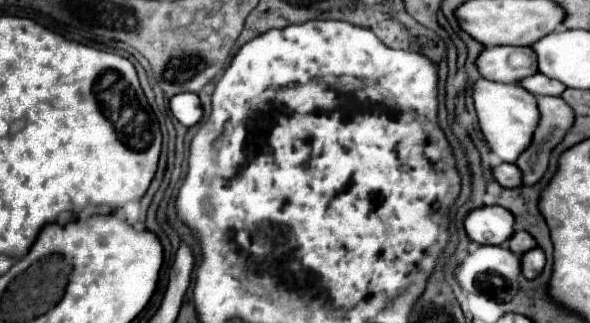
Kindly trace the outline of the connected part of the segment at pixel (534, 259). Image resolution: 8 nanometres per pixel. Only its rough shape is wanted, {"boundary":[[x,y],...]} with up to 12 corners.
{"boundary":[[541,248],[529,250],[521,258],[527,280],[535,280],[545,268]]}

